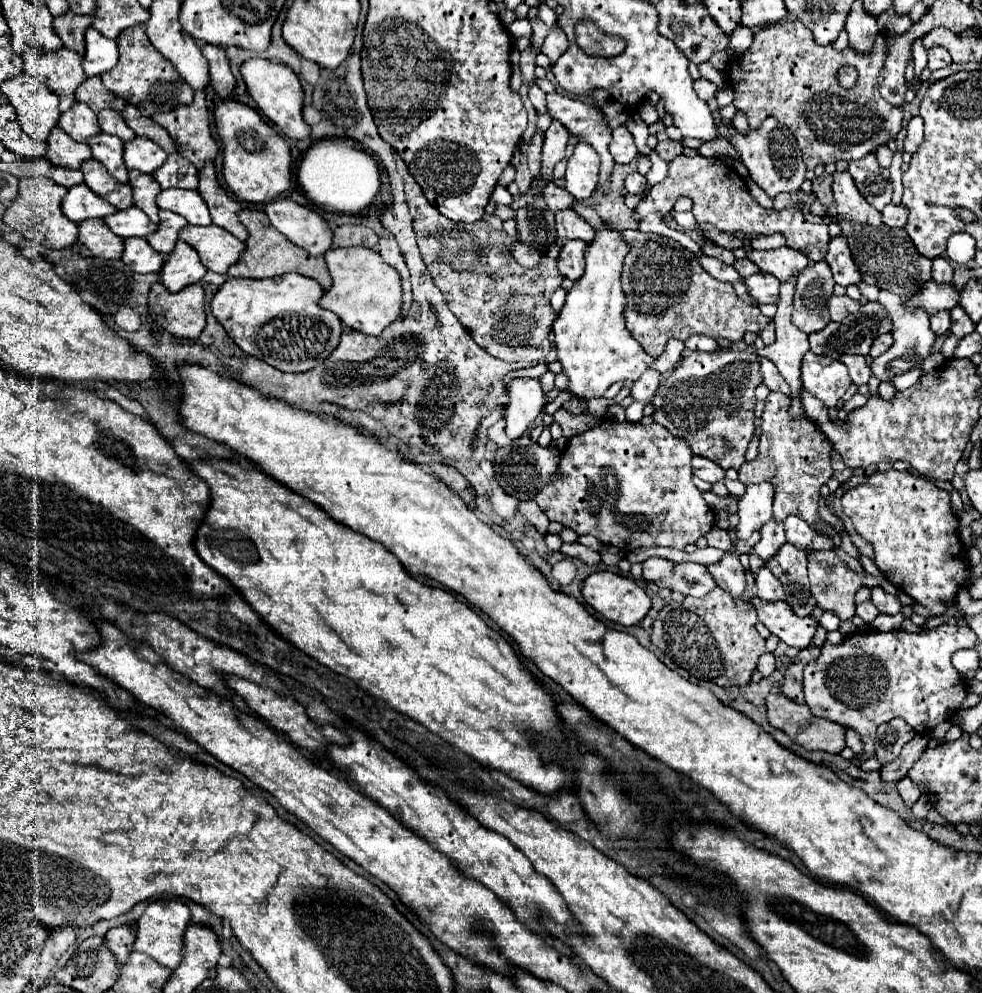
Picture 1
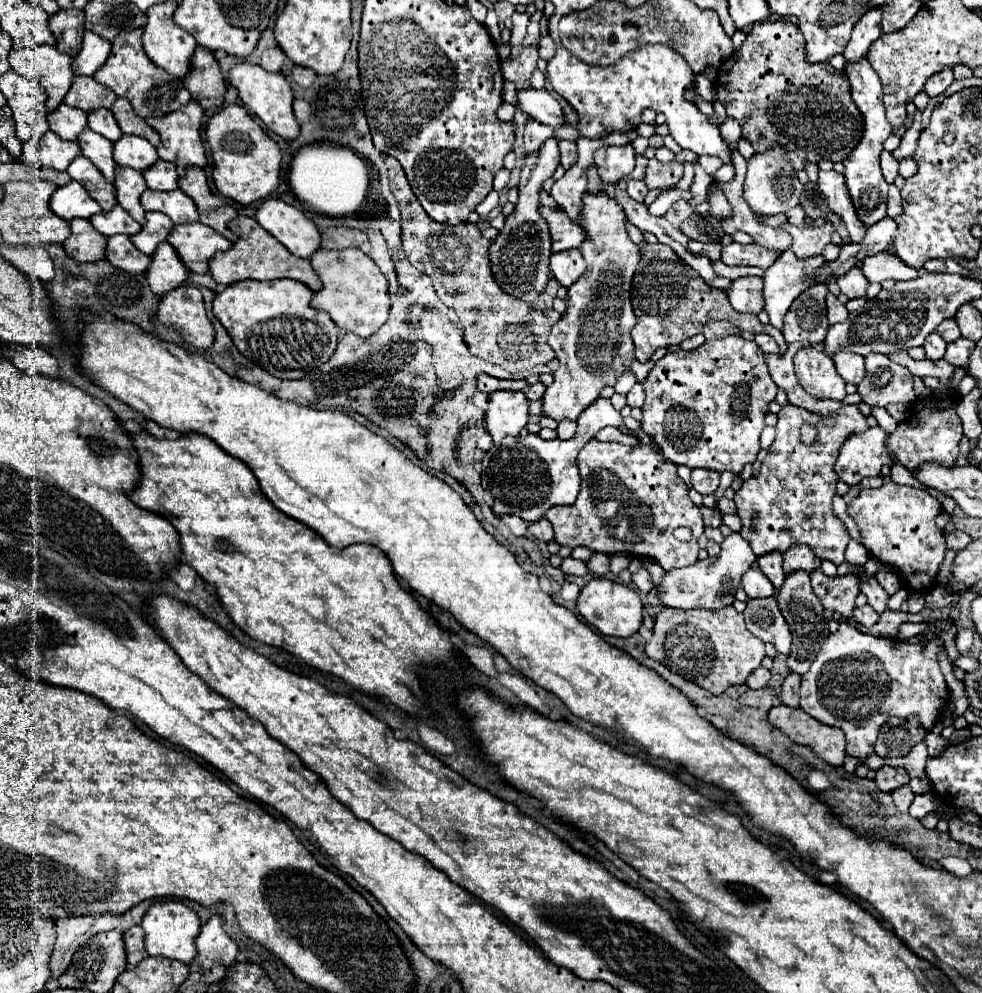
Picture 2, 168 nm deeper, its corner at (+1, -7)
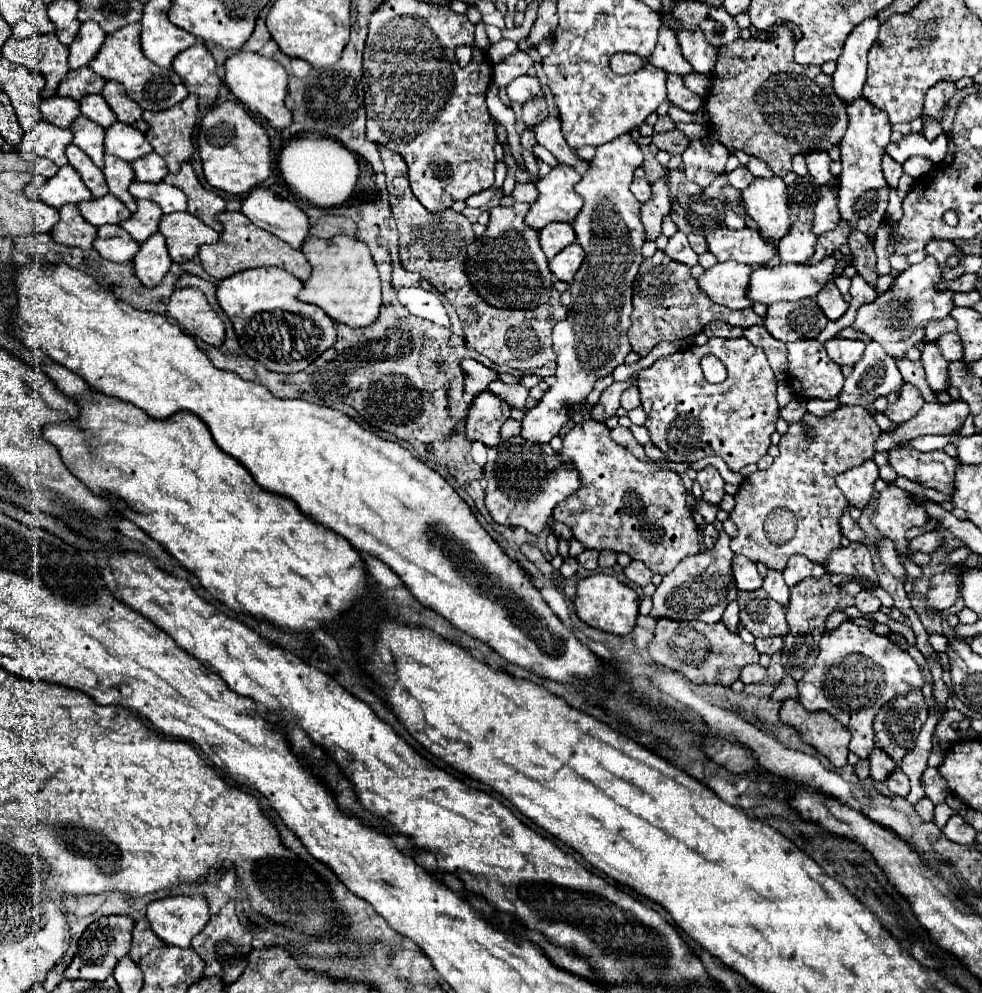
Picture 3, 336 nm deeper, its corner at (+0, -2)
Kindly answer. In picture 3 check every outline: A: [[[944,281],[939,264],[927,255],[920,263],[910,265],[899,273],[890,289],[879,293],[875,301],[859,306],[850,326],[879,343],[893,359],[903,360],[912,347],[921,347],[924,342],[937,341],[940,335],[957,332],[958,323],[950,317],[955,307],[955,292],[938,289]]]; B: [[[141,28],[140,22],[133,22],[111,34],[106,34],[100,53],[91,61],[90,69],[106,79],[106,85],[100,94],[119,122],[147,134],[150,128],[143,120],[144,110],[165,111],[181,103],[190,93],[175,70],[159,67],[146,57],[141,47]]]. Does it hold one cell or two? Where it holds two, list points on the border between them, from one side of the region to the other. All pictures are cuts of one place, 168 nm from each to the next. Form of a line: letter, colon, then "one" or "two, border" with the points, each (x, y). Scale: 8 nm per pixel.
A: two, border (949, 316), (932, 320), (925, 327), (924, 341)
B: two, border (106, 81), (118, 82), (126, 93), (144, 109)

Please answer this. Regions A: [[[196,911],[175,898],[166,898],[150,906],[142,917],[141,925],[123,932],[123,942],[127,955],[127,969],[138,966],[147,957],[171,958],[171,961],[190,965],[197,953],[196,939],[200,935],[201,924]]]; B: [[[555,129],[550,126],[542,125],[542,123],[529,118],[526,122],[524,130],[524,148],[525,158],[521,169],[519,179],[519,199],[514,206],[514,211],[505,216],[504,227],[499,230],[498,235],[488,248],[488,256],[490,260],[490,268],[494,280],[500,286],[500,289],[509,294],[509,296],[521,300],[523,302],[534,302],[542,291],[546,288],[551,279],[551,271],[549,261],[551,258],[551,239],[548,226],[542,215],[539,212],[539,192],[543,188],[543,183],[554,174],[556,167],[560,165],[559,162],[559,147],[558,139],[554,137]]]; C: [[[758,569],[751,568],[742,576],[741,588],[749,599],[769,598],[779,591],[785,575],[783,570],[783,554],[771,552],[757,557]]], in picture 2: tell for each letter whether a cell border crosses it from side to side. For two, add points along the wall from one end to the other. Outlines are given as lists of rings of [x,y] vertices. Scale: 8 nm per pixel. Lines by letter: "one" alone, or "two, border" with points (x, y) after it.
A: two, border (141, 924), (144, 934), (144, 947), (149, 956)
B: two, border (553, 137), (549, 137), (533, 152), (527, 153)
C: two, border (758, 569), (767, 579), (775, 590)

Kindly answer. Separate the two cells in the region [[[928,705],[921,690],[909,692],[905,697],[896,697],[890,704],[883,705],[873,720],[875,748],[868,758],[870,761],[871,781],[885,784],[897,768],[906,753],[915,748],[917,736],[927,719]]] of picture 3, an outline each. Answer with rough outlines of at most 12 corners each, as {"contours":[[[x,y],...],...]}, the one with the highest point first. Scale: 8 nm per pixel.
{"contours":[[[921,690],[883,705],[876,747],[899,765],[927,719]],[[876,746],[868,758],[871,781],[885,784],[899,765]]]}

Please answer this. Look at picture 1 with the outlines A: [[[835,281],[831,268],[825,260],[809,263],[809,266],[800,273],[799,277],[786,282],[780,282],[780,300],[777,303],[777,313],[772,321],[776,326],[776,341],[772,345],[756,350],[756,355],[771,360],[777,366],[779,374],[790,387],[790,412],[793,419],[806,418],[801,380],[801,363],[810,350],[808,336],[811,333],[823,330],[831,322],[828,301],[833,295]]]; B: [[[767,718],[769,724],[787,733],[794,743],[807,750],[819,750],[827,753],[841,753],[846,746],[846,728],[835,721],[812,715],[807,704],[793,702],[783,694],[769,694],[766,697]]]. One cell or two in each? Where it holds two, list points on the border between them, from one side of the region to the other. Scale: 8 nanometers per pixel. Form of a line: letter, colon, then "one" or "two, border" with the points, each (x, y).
A: two, border (795, 279), (791, 321), (808, 335)
B: one

